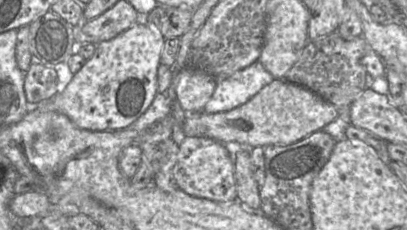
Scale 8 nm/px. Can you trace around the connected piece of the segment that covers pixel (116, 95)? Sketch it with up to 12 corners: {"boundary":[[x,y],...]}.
{"boundary":[[135,23],[96,45],[31,108],[81,129],[131,126],[149,107],[165,38]]}

